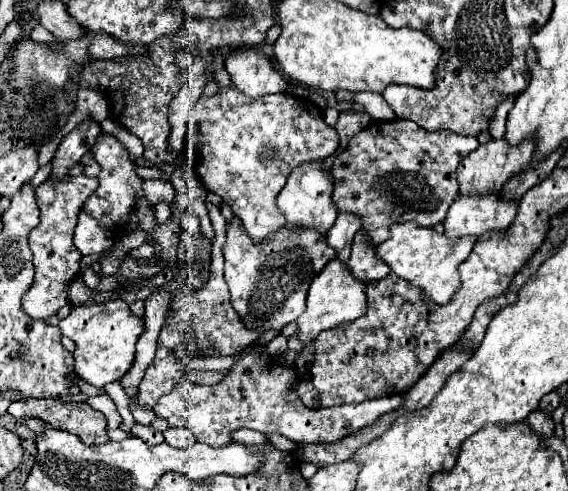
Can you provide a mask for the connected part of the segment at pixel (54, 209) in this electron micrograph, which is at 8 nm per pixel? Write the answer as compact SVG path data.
M85 174L67 176L67 180L63 180L63 184L55 184L55 188L43 182L35 190L37 204L41 210L41 222L29 234L35 280L29 292L23 296L23 310L33 320L47 320L67 304L67 284L79 276L79 262L81 262L81 252L73 244L73 232L75 232L77 216L81 212L83 202L95 190L97 190L97 178L89 178Z

